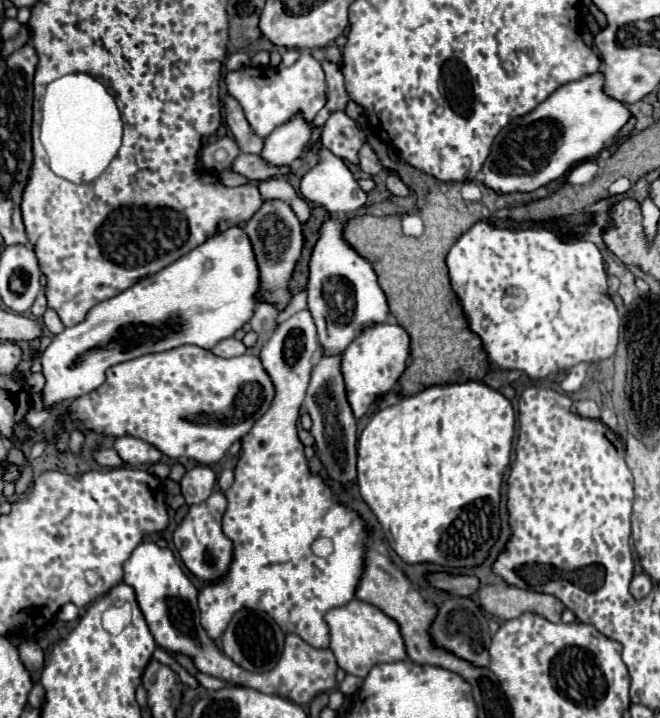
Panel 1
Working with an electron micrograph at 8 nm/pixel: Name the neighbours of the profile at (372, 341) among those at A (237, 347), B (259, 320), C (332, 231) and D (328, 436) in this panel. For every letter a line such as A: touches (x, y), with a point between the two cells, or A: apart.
A: apart
B: apart
C: touches (362, 332)
D: touches (345, 388)

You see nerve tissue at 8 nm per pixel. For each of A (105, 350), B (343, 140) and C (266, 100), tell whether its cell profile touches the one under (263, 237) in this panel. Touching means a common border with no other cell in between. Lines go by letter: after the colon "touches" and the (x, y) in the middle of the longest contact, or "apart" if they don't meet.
A: touches (256, 264)
B: apart
C: apart

